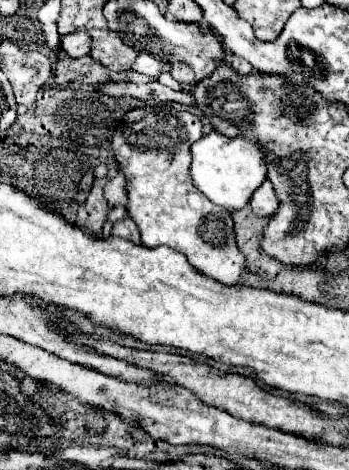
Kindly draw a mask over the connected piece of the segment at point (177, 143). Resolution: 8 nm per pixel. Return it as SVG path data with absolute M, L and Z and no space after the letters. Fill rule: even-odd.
M140 107L128 111L124 123L116 129L112 137L112 149L116 153L120 169L128 179L126 209L130 217L138 223L144 247L166 245L174 251L184 253L186 259L198 271L204 271L212 279L224 285L238 285L240 279L248 273L248 269L246 269L246 257L244 253L240 253L236 245L232 215L224 207L214 205L208 197L204 197L190 179L190 161L192 161L190 145L200 137L202 137L202 121L190 111L176 111L166 107Z

